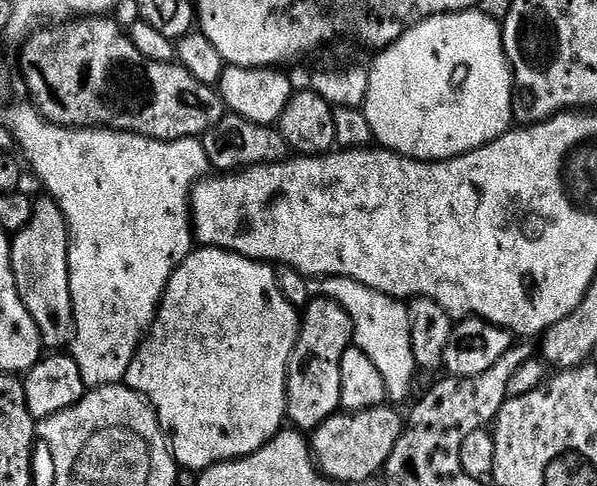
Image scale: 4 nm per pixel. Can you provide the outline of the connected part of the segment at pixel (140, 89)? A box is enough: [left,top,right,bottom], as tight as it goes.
[20,17,227,139]

